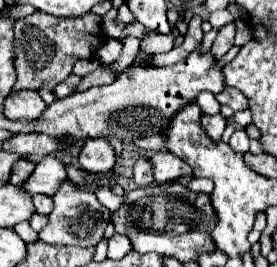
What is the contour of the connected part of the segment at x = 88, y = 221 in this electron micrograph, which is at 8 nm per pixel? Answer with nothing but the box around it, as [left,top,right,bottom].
[39,183,111,247]

